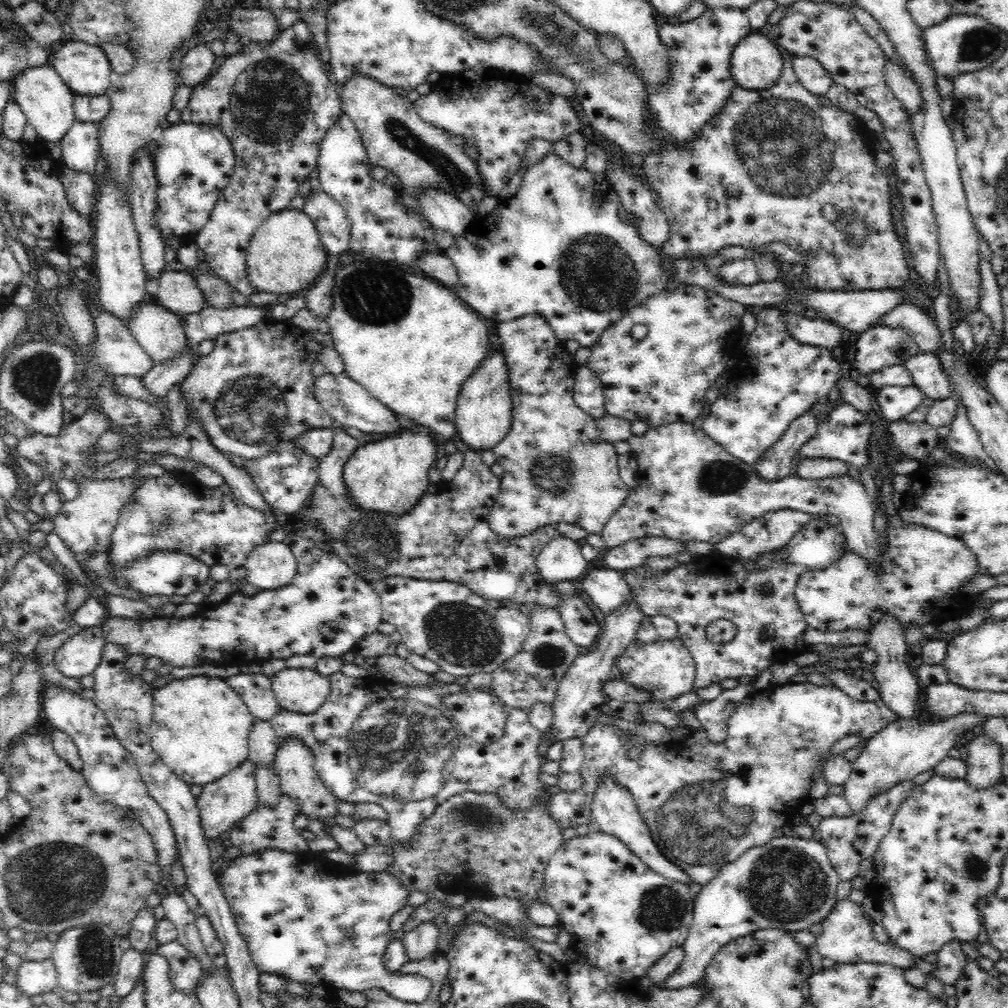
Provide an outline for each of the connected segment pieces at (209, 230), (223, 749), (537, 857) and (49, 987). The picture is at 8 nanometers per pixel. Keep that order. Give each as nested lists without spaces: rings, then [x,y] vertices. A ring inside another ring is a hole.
[[[298,21],[284,30],[270,43],[244,40],[236,53],[226,55],[218,72],[209,80],[193,86],[189,102],[180,111],[180,122],[216,126],[228,137],[234,153],[234,170],[231,182],[224,188],[216,208],[212,210],[208,224],[200,230],[195,243],[203,252],[205,262],[218,276],[227,280],[236,291],[246,297],[257,293],[247,273],[247,249],[251,236],[273,214],[287,209],[298,195],[302,182],[316,169],[320,140],[328,132],[332,122],[340,118],[338,84],[322,67],[316,47],[312,45],[312,33],[308,25]]]
[[[191,676],[154,691],[149,738],[152,749],[170,770],[187,783],[203,787],[248,761],[249,735],[255,722],[224,679]]]
[[[544,788],[533,799],[533,804],[524,811],[512,811],[506,807],[502,799],[487,793],[462,792],[442,802],[428,818],[424,818],[410,840],[388,845],[392,851],[392,860],[384,868],[406,891],[429,892],[435,889],[444,892],[460,891],[468,898],[512,898],[520,903],[520,913],[524,913],[524,921],[534,925],[527,916],[529,904],[538,901],[538,891],[545,886],[545,872],[551,856],[561,844],[562,828],[556,818],[550,814],[552,795]]]
[[[22,958],[16,968],[15,980],[14,986],[27,997],[46,994],[59,988],[56,969],[51,958],[40,962]]]

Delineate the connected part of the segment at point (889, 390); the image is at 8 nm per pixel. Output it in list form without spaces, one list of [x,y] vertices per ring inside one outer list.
[[[883,386],[876,390],[873,397],[884,420],[891,423],[903,419],[907,414],[913,414],[924,400],[924,393],[916,386]]]

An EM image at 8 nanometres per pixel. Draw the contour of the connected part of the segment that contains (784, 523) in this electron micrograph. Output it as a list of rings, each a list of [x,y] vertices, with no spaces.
[[[789,508],[772,510],[772,512],[756,516],[752,522],[743,526],[738,534],[724,538],[724,540],[713,545],[713,548],[716,553],[725,554],[725,556],[737,554],[741,558],[756,558],[758,554],[764,554],[768,550],[778,550],[778,548],[784,546],[800,530],[800,526],[804,526],[810,520],[811,516],[811,514],[798,512],[798,510],[790,510]]]

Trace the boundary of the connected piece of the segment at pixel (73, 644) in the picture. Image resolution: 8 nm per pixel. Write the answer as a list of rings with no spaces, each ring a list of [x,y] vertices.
[[[84,627],[68,637],[56,651],[56,666],[68,678],[94,674],[102,661],[107,639],[101,627]]]

